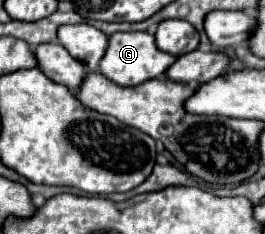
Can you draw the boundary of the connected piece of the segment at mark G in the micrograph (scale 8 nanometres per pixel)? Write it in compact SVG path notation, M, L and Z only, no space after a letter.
M145 31L113 33L113 35L109 35L107 51L105 51L103 59L99 61L99 69L113 83L123 85L123 87L133 87L133 85L139 85L139 83L143 83L147 79L155 79L155 77L163 75L165 69L175 59L177 59L175 55L169 55L169 53L163 53L163 51L157 49L155 37L151 33L145 33Z

